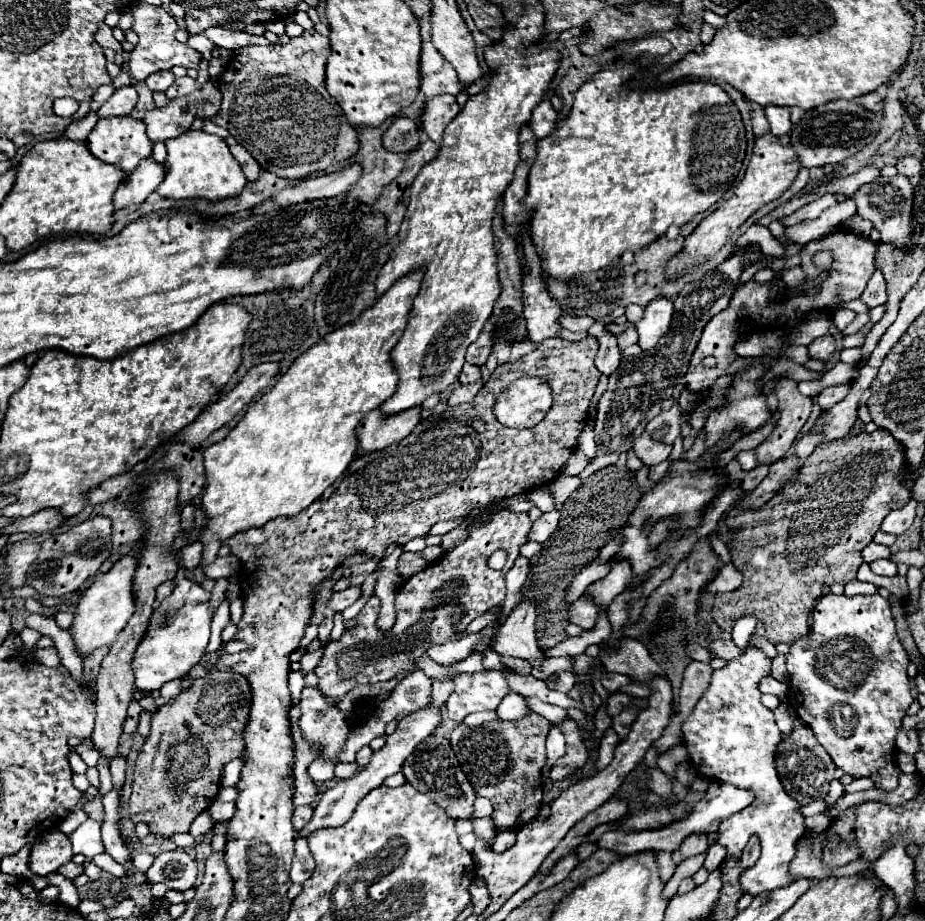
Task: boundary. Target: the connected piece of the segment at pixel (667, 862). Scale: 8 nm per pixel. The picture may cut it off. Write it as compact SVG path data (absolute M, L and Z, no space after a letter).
M652 850L654 852L654 858L656 858L656 864L658 864L658 870L660 870L660 880L662 882L668 882L674 874L674 864L672 864L672 858L670 858L670 852L664 852L664 850Z

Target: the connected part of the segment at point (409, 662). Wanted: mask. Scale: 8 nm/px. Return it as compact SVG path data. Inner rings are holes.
M498 510L494 512L486 522L474 522L468 526L468 538L464 542L460 542L454 550L444 552L436 562L428 564L422 572L414 574L410 580L406 580L402 586L398 586L396 590L396 622L392 626L392 630L380 630L376 626L376 618L380 612L380 598L372 596L364 608L358 612L358 616L354 618L356 626L346 628L340 640L332 640L328 644L328 648L324 650L318 666L316 666L316 676L318 676L318 688L324 696L336 698L334 702L340 702L346 692L356 686L356 684L374 684L380 680L392 680L396 676L400 676L404 670L414 670L418 660L426 660L428 658L428 648L430 646L438 646L444 642L450 642L454 634L462 634L466 632L466 626L480 614L484 614L486 610L490 610L492 606L500 604L506 596L506 582L504 576L506 572L514 566L514 560L520 556L520 548L528 542L528 530L532 528L532 522L528 520L528 512L512 512L512 510ZM496 550L504 550L508 552L506 564L502 570L492 570L488 566L488 558L496 552ZM454 608L464 608L464 614L458 622L452 620L452 610Z

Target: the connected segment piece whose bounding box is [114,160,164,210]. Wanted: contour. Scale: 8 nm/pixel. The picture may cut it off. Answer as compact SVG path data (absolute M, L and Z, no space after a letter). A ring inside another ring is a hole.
M154 160L140 162L138 168L114 192L114 208L122 210L130 204L142 204L162 180L164 180L164 166L156 164Z

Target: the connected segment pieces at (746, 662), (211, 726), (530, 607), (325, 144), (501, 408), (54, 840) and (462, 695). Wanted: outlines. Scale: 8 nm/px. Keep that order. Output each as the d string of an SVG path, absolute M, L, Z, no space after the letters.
M748 646L740 658L728 660L724 668L712 672L712 682L702 694L694 712L682 724L683 744L691 762L704 778L720 780L754 794L754 802L726 818L718 830L718 844L726 848L724 862L738 862L748 838L756 834L762 842L762 856L740 876L742 892L756 896L794 882L790 862L802 836L808 834L800 804L786 794L776 772L776 746L782 734L774 722L774 712L760 702L758 682L770 676L772 660L758 648Z
M210 670L152 714L150 734L138 754L130 796L130 820L146 822L152 834L188 832L192 820L210 808L226 762L242 756L252 690L236 672Z
M522 598L522 602L512 610L508 620L500 628L492 648L502 656L540 660L542 650L536 644L534 622L536 622L536 602L532 598Z
M306 30L302 36L290 38L288 44L248 46L236 50L232 62L218 80L218 88L222 92L222 108L212 118L212 122L226 128L264 170L288 180L314 176L334 162L342 162L354 156L358 150L356 130L354 126L348 126L342 108L324 90L324 66L328 56L330 42L316 30Z
M520 378L496 398L494 416L512 428L538 424L552 406L552 390L542 378Z
M50 830L48 834L42 834L30 852L30 870L38 876L44 876L48 872L56 872L62 864L70 862L74 856L70 840L60 830Z
M482 670L454 678L454 692L446 702L448 718L462 722L470 712L494 710L510 692L504 670Z

